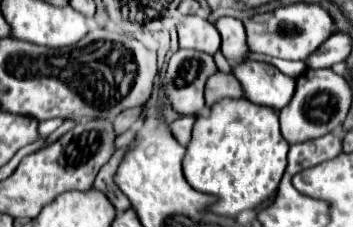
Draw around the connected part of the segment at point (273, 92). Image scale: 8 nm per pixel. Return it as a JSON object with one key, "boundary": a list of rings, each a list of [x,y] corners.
{"boundary":[[[248,60],[240,66],[232,66],[232,74],[240,78],[240,86],[244,86],[244,98],[274,110],[282,110],[296,88],[294,78],[284,76],[278,68],[266,62]]]}

